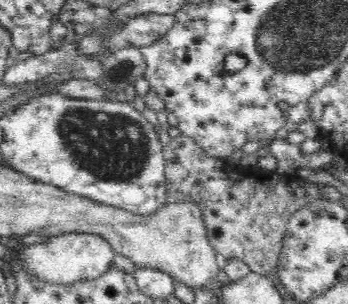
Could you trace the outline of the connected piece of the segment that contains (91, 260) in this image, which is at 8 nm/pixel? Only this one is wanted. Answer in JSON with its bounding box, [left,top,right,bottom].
[20,233,115,282]

